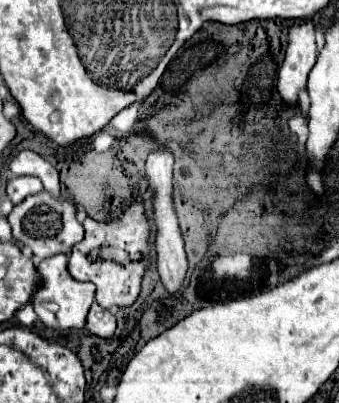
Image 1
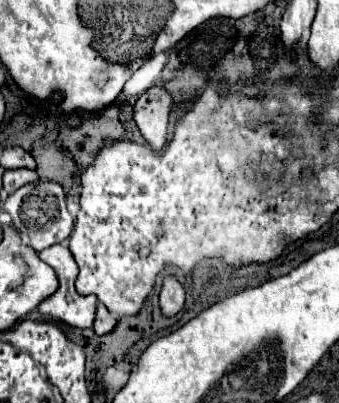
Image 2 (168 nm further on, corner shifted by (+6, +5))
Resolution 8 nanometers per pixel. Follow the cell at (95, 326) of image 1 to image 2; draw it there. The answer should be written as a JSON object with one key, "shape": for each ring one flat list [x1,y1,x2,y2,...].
{"shape":[[98,304,98,312,96,312,96,322,94,322,94,332,98,334,98,336,102,336,102,334,108,334,114,326,116,326,116,318,104,308,104,304]]}

